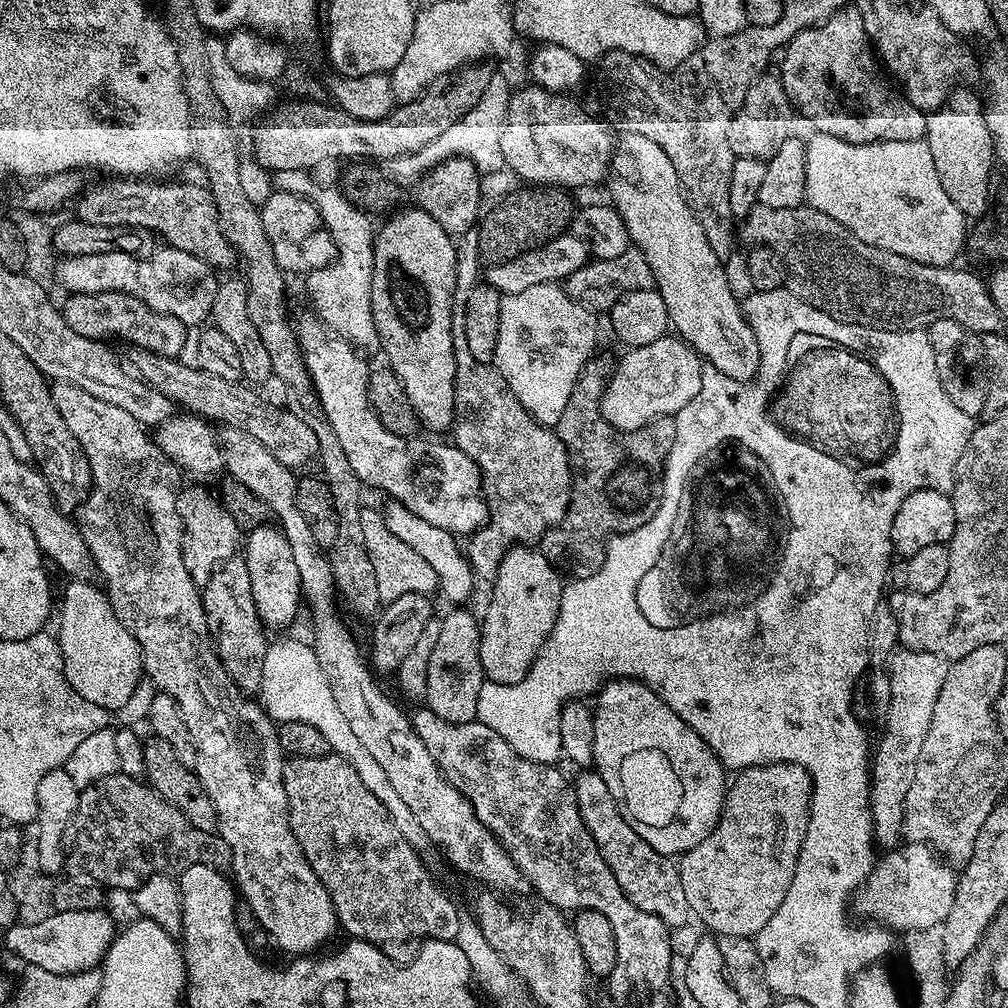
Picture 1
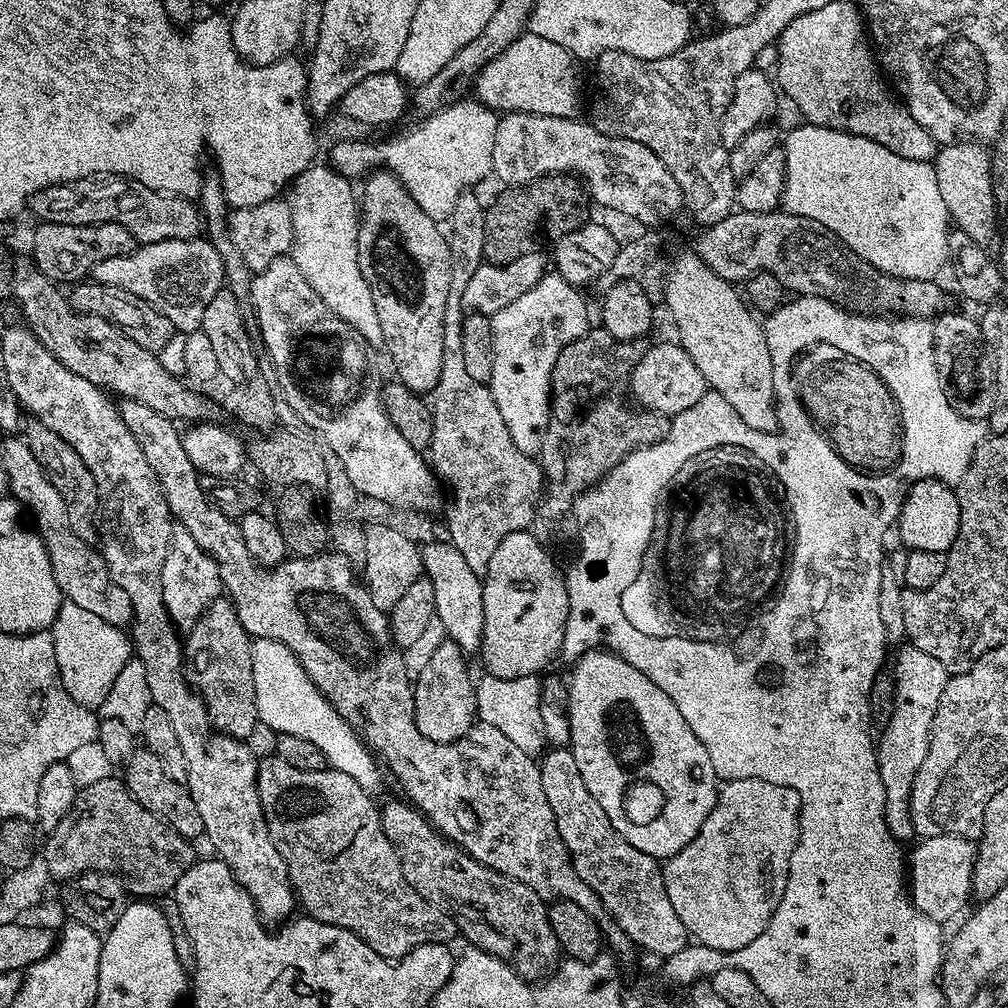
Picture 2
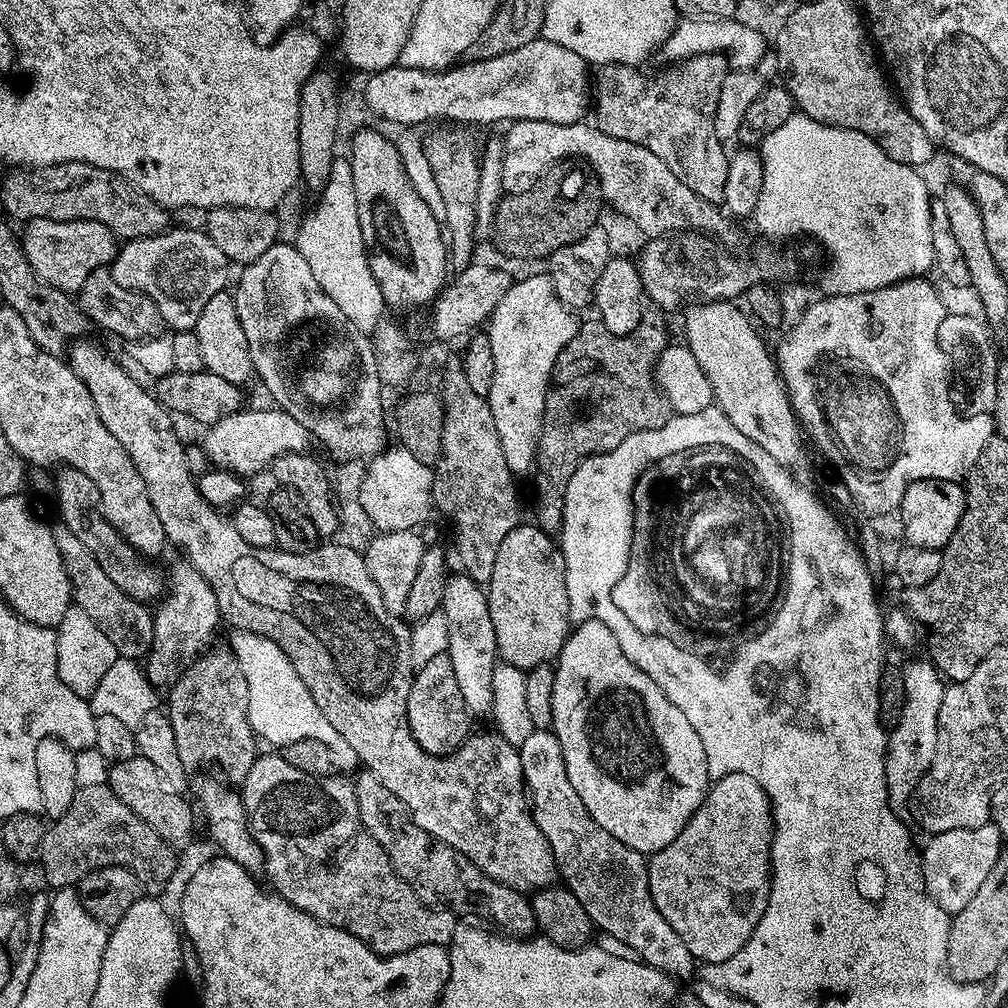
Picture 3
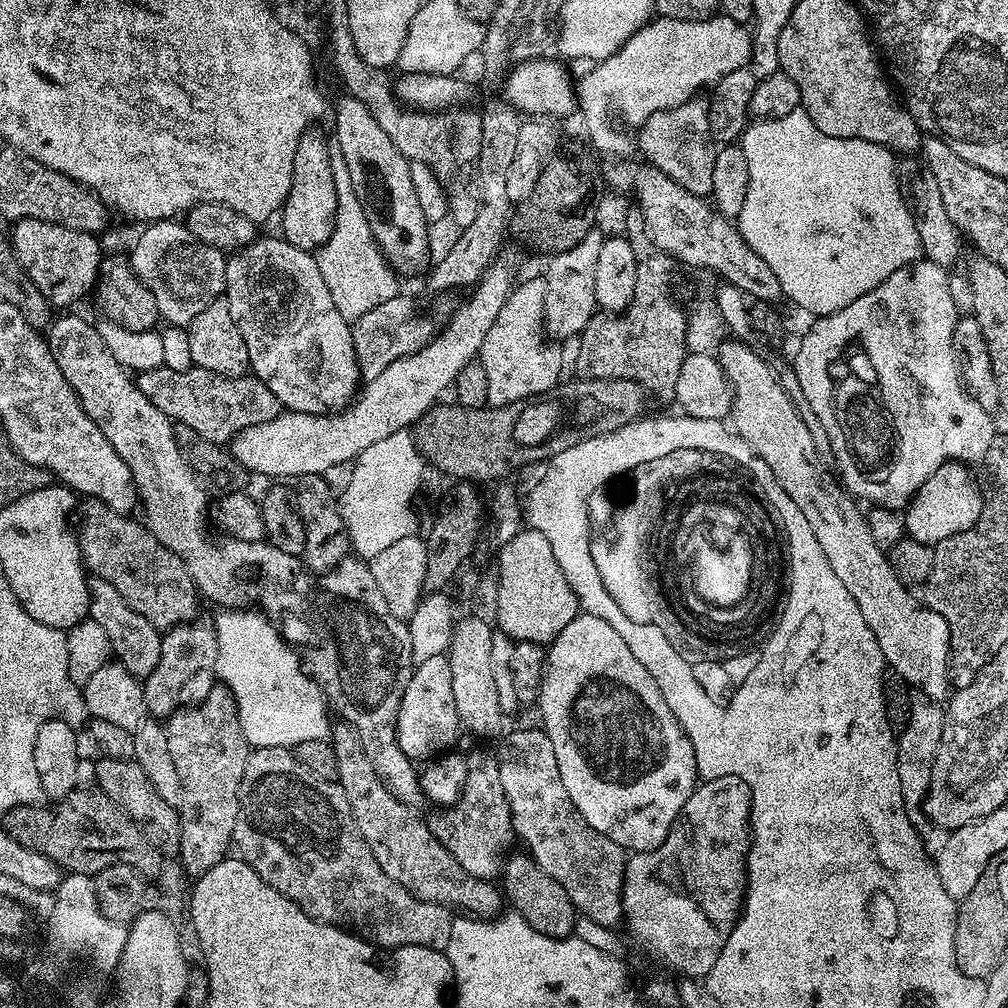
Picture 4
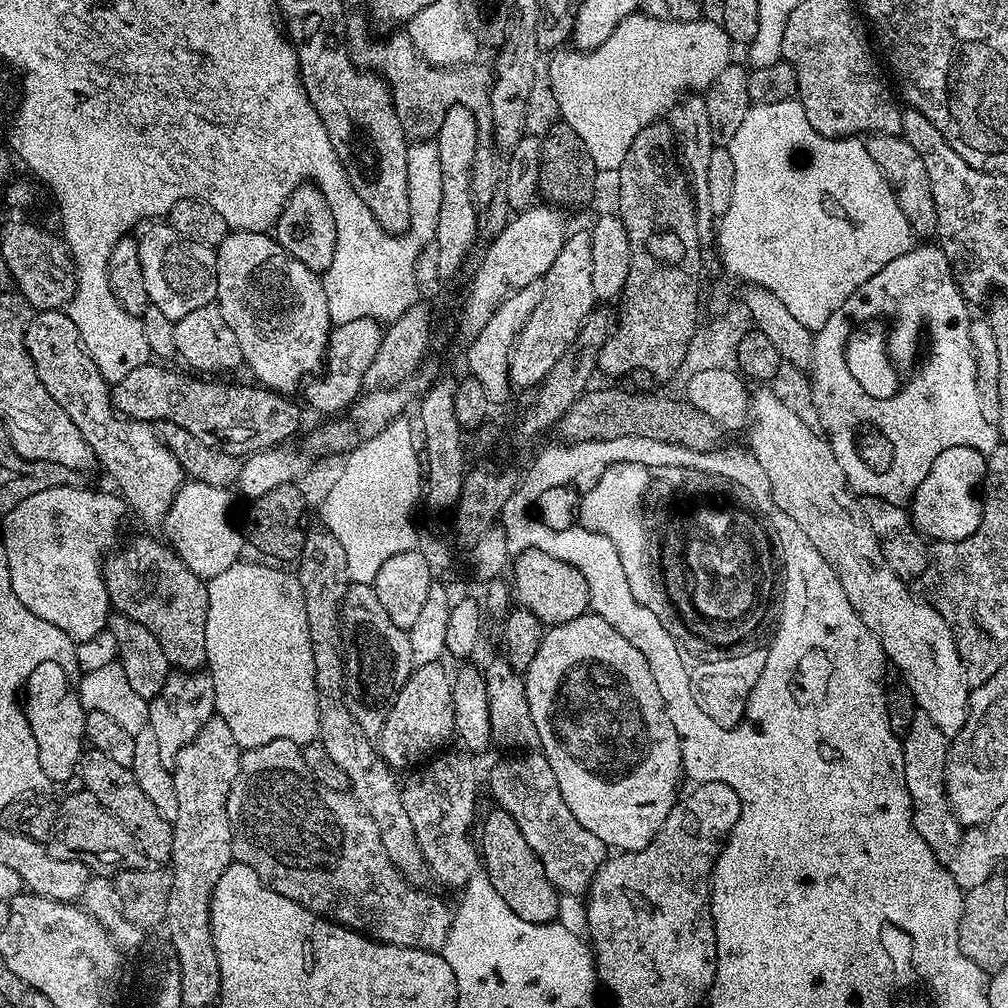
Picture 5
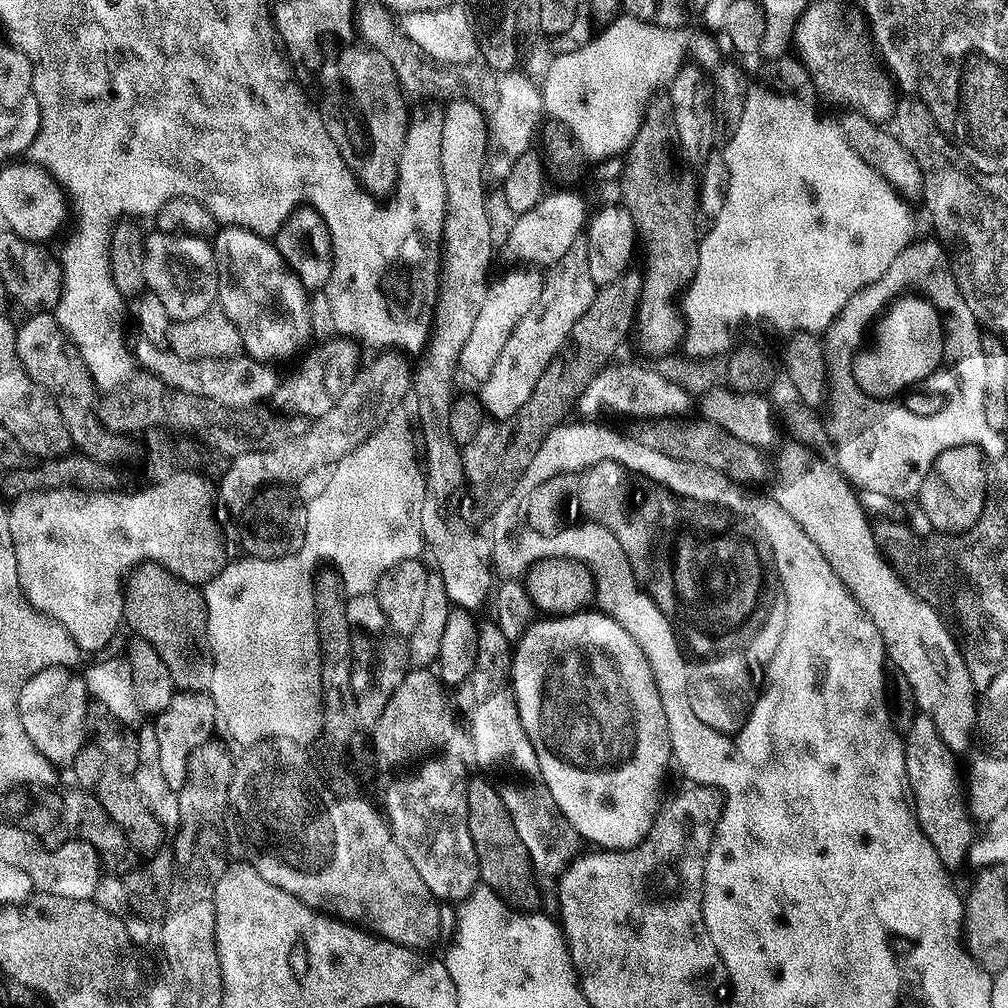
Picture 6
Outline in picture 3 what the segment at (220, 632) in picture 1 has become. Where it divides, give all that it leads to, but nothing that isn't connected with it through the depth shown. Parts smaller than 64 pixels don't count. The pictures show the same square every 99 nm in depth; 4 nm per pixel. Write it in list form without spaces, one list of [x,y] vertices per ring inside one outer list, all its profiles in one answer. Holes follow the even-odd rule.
[[[209,647],[185,670],[182,678],[167,689],[166,715],[170,726],[174,726],[178,758],[182,758],[182,766],[189,774],[196,774],[207,764],[217,764],[228,775],[229,785],[240,786],[258,755],[258,737],[248,721],[250,686],[246,686],[242,666],[238,666],[231,647],[216,647]]]

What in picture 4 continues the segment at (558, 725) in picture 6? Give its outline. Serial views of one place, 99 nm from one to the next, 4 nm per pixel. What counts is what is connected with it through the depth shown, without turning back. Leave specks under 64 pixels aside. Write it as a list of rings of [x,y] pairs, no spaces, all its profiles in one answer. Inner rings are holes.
[[[578,614],[562,634],[546,648],[544,677],[540,687],[538,709],[544,732],[554,746],[558,758],[558,774],[570,802],[586,818],[598,834],[606,834],[629,853],[654,850],[670,834],[670,826],[678,818],[686,798],[696,789],[696,759],[690,738],[680,729],[674,710],[666,706],[658,682],[650,678],[650,670],[634,658],[630,646],[622,642],[618,630],[602,618]]]

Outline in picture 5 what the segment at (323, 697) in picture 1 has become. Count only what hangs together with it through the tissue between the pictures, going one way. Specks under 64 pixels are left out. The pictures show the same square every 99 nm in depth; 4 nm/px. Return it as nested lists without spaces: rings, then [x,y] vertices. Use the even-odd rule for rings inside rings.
[[[237,562],[230,566],[230,570],[222,570],[213,580],[207,581],[208,585],[208,613],[206,614],[206,654],[208,655],[207,671],[214,682],[216,695],[216,712],[219,719],[230,726],[230,734],[238,742],[241,750],[257,748],[266,742],[275,740],[292,740],[301,746],[315,741],[318,736],[318,710],[316,709],[316,687],[314,686],[314,666],[306,662],[306,625],[304,623],[304,598],[300,590],[297,577],[287,576],[284,572],[272,572],[273,565],[244,564]]]

